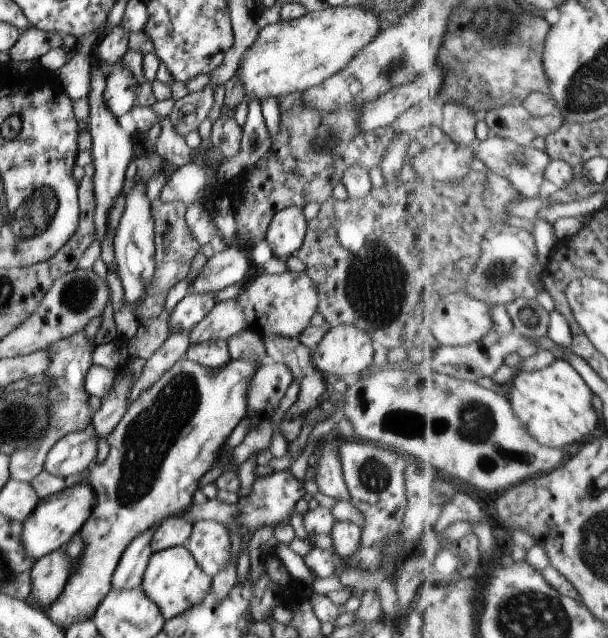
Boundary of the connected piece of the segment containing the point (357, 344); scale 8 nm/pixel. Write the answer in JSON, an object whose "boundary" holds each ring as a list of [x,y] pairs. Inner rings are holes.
{"boundary":[[[354,325],[331,327],[326,336],[311,350],[313,362],[323,373],[346,376],[360,374],[374,356],[371,336]]]}

